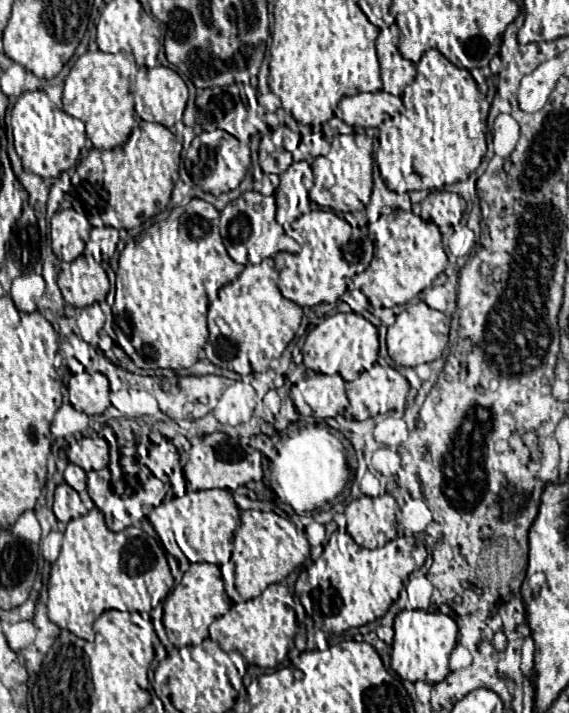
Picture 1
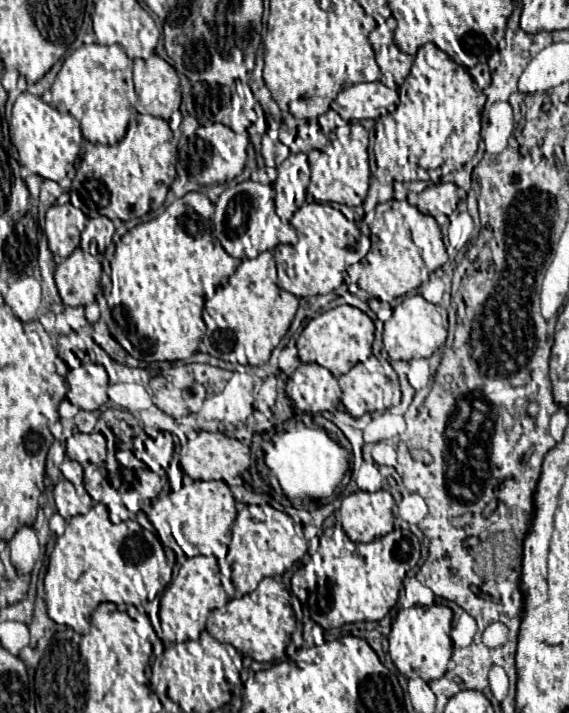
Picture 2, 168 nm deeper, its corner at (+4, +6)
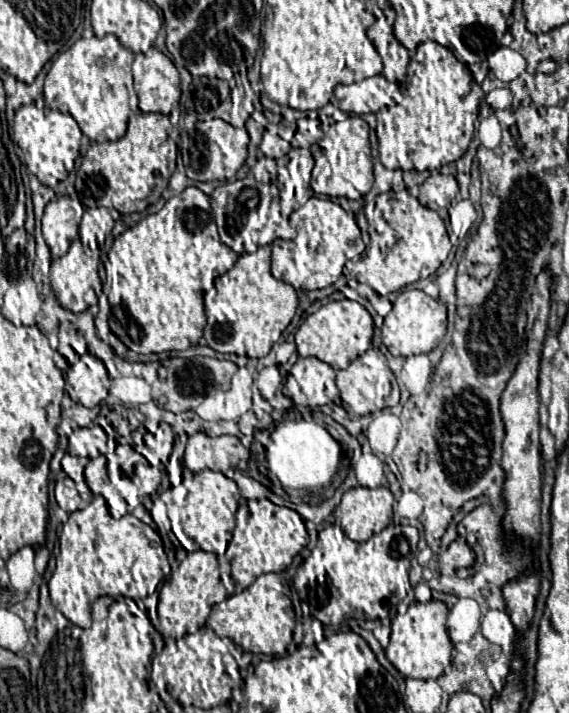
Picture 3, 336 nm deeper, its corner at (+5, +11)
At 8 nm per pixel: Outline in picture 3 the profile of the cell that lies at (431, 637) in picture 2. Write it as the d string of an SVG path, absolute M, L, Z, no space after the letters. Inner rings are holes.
M413 601L405 613L398 613L391 621L389 647L385 649L387 659L393 667L411 679L437 679L451 663L453 643L447 635L447 605L441 601L419 603Z

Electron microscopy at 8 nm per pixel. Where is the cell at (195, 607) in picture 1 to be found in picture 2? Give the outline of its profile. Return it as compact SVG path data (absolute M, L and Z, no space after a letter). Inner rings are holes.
M214 556L188 558L180 568L178 578L168 584L160 600L159 618L165 639L171 642L196 640L204 630L208 614L216 608L226 606L226 602L228 596L220 584L220 570L216 558Z

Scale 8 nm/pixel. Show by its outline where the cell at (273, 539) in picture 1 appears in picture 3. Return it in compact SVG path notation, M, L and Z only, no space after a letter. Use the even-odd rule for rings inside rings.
M269 499L243 501L235 515L235 531L223 556L219 558L219 579L227 597L247 589L263 573L285 571L293 557L307 546L307 529L299 513L289 507L279 507Z

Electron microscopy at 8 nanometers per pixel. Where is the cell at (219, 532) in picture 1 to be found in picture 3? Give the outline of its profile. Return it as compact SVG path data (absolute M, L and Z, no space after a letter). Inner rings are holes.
M183 466L182 479L179 485L173 486L168 478L169 473L164 469L161 485L152 500L164 502L167 505L175 505L177 511L181 511L181 525L185 533L203 549L217 555L223 555L227 549L227 543L231 539L231 533L235 529L235 511L239 501L239 489L233 479L225 477L219 471L201 471L192 473Z

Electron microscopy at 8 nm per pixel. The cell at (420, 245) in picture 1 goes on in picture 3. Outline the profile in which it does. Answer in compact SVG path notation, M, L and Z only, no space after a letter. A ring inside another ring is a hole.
M407 189L403 191L387 191L379 193L374 200L374 211L368 211L368 203L364 206L364 214L369 225L369 243L367 249L361 253L361 271L353 271L353 261L349 261L351 277L357 277L359 283L371 285L379 295L389 295L393 291L403 289L409 283L415 283L419 279L429 277L439 269L439 265L447 259L451 251L451 241L445 231L443 219L437 215L437 211L423 207Z

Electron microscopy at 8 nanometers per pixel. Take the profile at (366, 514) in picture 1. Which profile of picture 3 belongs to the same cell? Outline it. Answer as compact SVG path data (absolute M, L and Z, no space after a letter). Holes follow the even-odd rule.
M387 487L349 489L339 505L341 529L353 541L367 541L393 519L393 495Z

